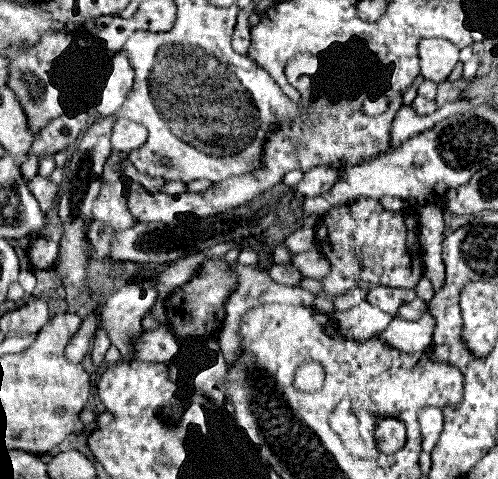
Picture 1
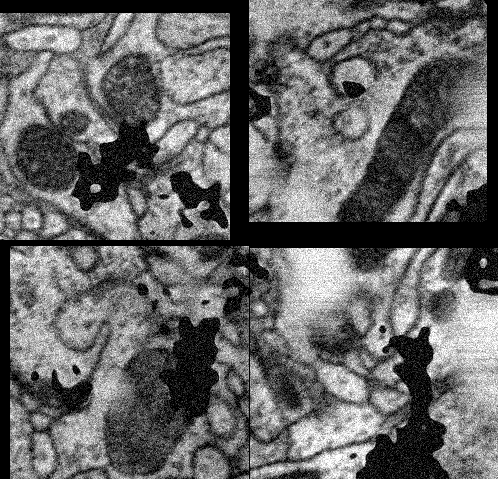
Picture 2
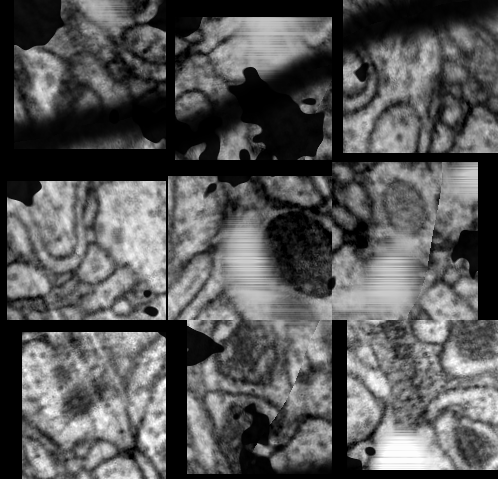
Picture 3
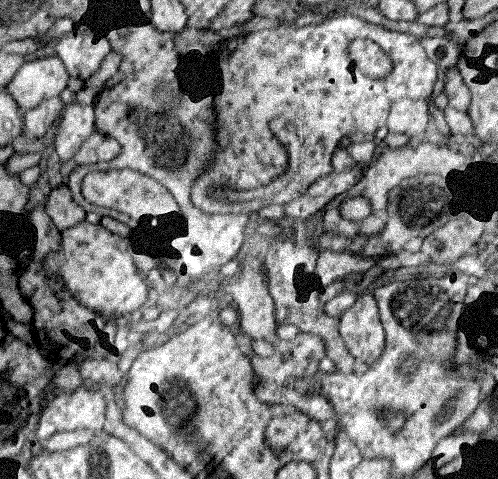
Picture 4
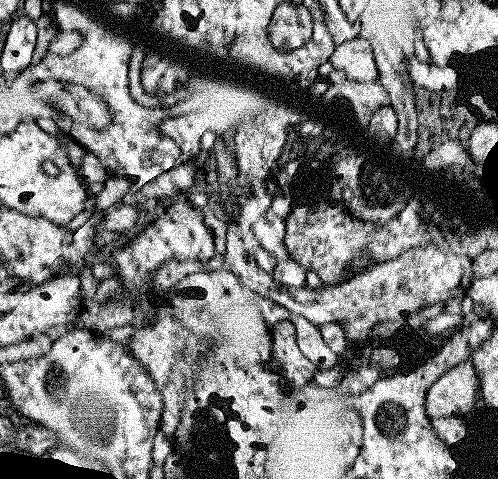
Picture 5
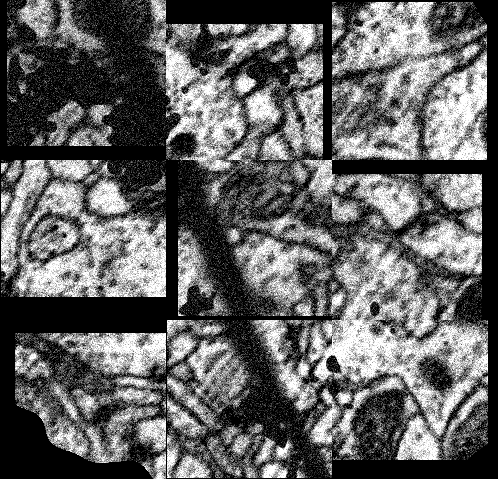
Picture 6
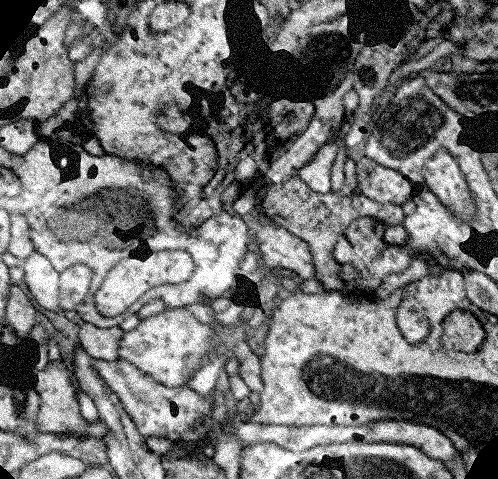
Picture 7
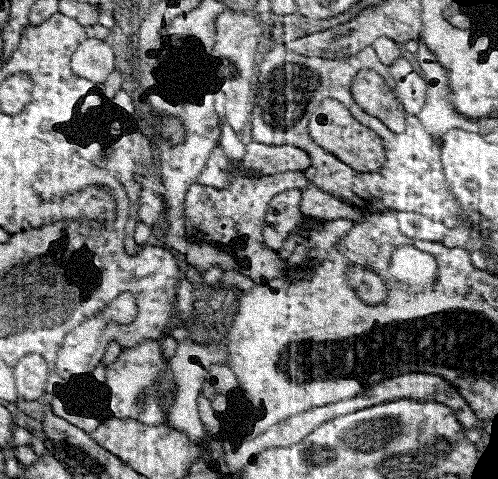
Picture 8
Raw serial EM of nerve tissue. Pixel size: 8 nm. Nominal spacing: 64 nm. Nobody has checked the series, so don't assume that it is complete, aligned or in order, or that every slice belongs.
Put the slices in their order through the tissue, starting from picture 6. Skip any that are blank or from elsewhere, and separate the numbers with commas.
6, 5, 3, 4, 7, 8, 2, 1

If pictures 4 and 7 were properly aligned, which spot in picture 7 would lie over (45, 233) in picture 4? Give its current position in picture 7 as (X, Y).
(110, 372)

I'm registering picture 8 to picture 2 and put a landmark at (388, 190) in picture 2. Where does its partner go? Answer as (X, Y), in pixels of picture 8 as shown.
(350, 365)

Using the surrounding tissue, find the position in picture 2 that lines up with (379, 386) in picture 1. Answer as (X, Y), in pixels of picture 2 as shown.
(311, 105)

